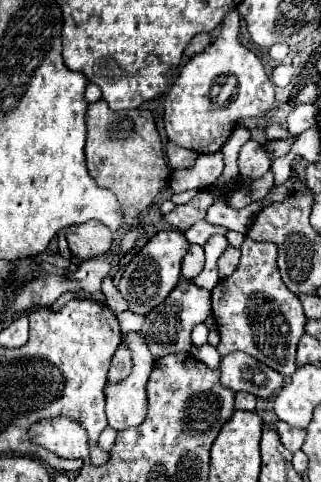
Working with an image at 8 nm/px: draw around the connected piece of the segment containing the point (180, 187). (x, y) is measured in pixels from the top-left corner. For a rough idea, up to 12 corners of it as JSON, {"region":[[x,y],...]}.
{"region":[[222,151],[172,173],[172,193],[206,189],[224,171]]}

